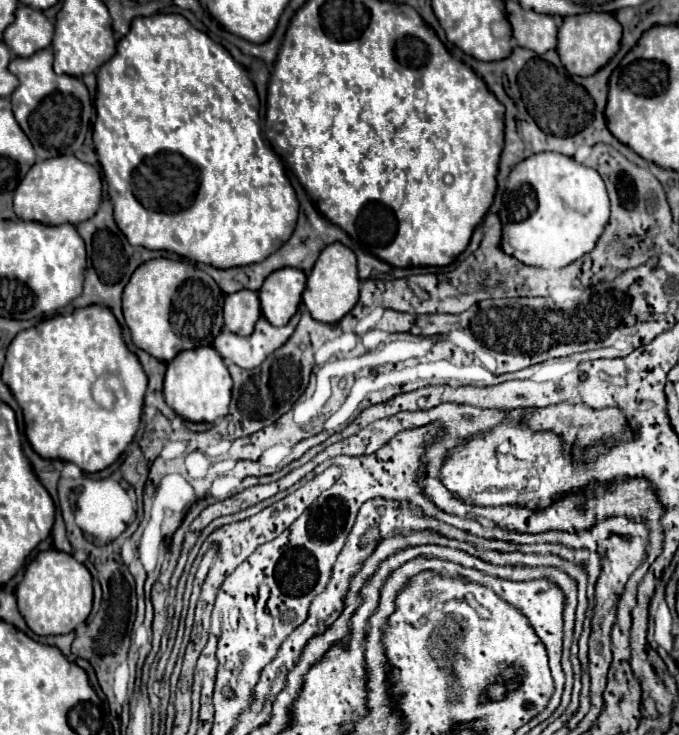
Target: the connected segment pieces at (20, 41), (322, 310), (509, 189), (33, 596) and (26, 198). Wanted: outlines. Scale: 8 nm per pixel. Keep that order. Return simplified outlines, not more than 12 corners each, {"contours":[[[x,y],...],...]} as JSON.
{"contours":[[[18,6],[4,44],[28,58],[52,44],[52,22]],[[324,248],[302,294],[318,322],[338,322],[356,306],[356,254]],[[558,152],[508,176],[502,248],[562,268],[610,216],[604,180]],[[46,550],[16,588],[34,634],[68,634],[92,610],[92,576]],[[76,156],[36,162],[14,212],[44,226],[90,220],[96,166]]]}

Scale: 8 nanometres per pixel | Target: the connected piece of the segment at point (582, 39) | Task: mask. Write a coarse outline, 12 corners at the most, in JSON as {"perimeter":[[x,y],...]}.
{"perimeter":[[612,14],[564,18],[562,64],[576,76],[604,68],[622,44]]}

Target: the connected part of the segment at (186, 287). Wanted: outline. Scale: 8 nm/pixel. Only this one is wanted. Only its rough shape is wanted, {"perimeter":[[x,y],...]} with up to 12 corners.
{"perimeter":[[154,258],[122,306],[134,346],[162,362],[212,346],[224,292],[204,270]]}

